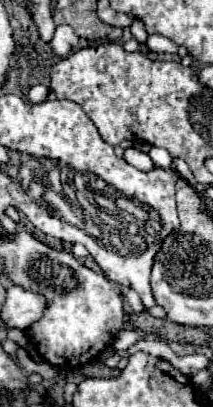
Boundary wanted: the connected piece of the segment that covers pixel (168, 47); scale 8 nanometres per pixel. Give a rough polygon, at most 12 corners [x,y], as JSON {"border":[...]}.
{"border":[[150,35],[146,45],[156,53],[176,53],[178,47],[162,35]]}

